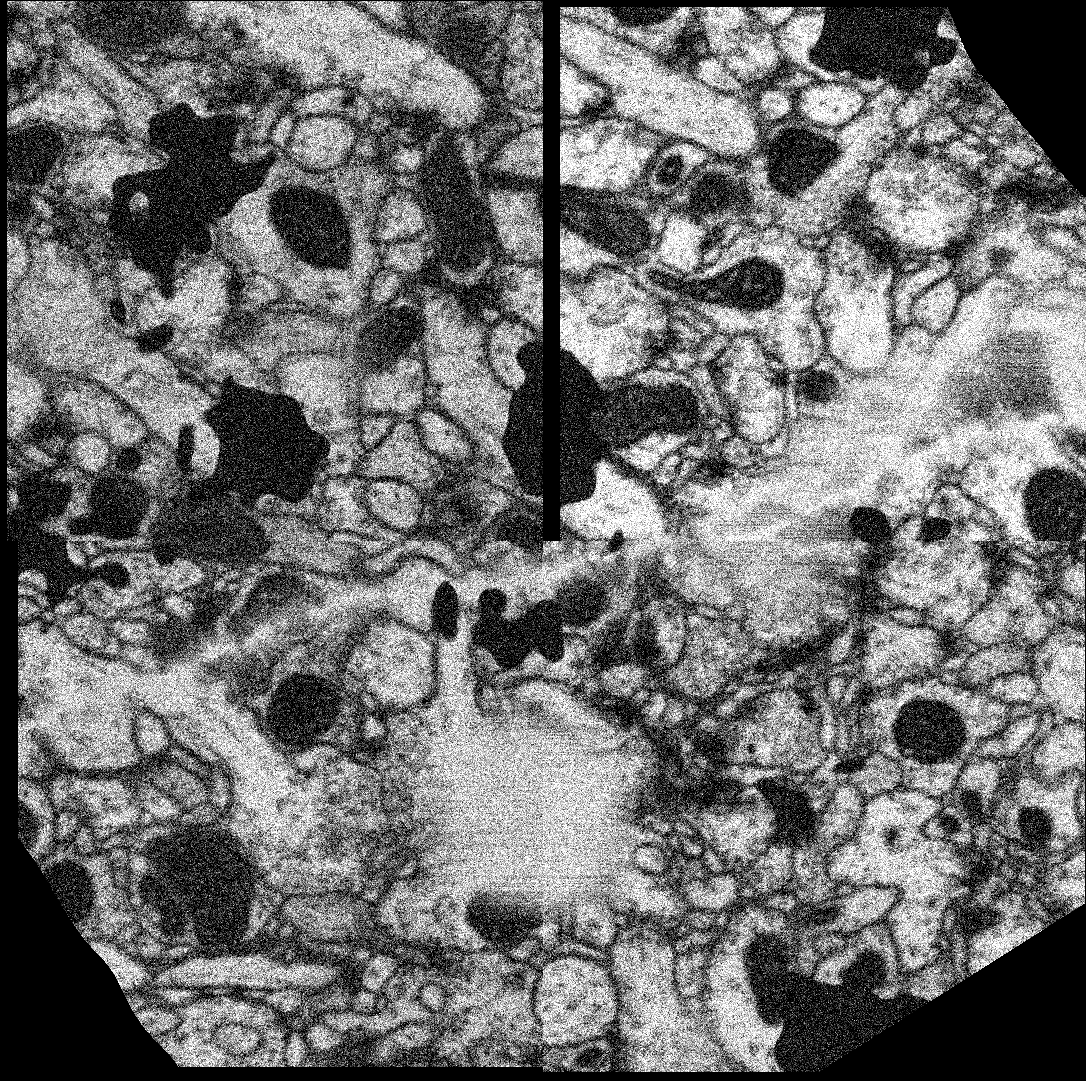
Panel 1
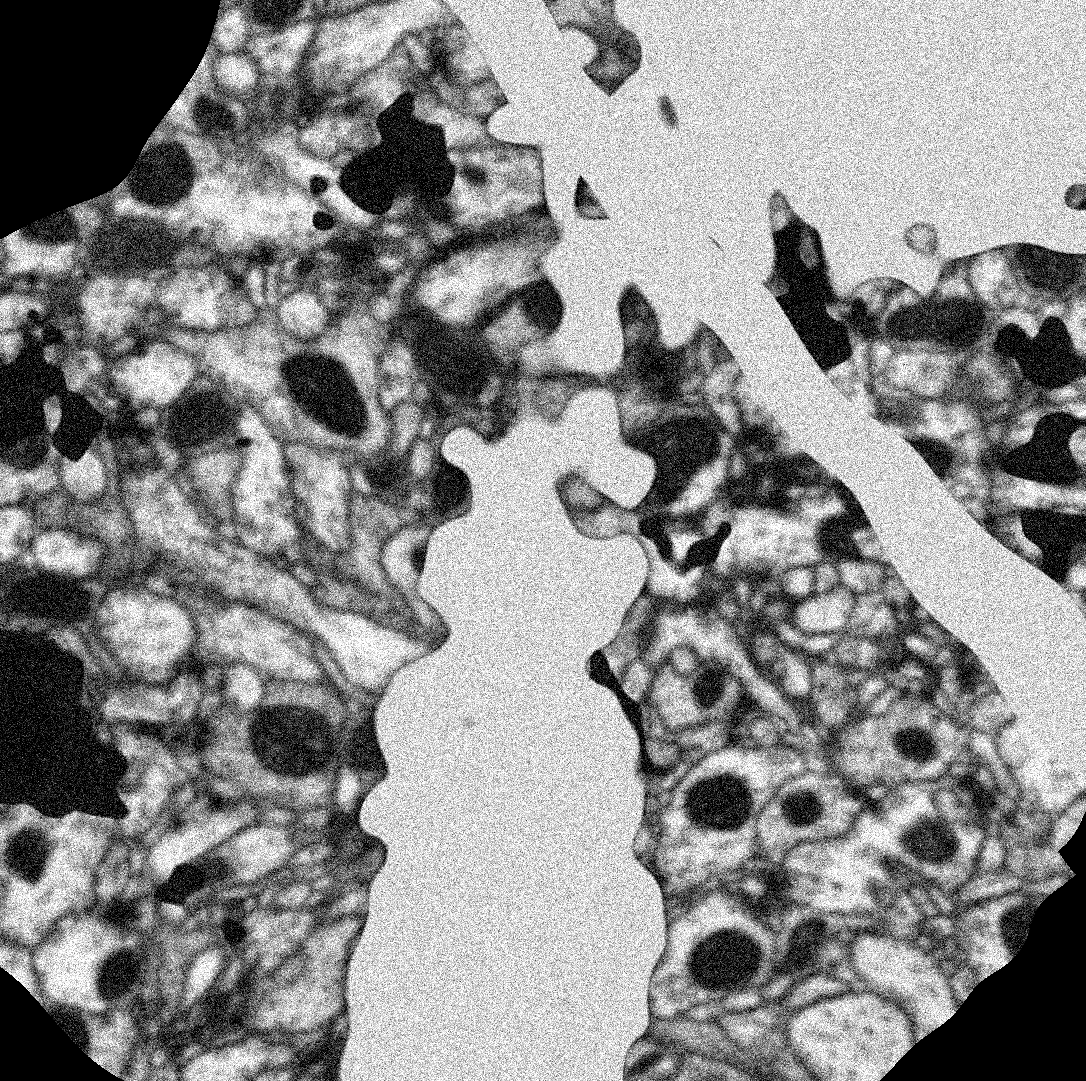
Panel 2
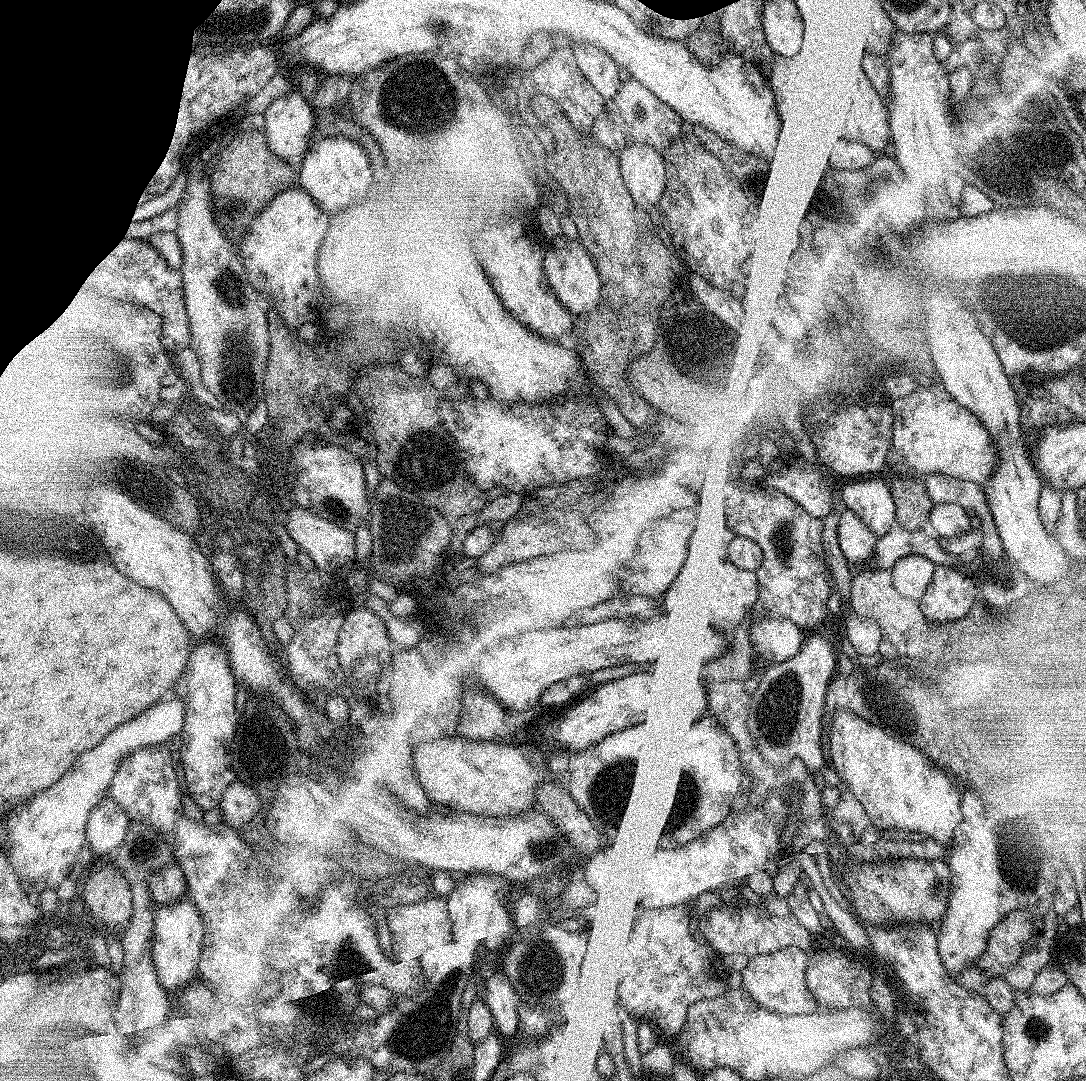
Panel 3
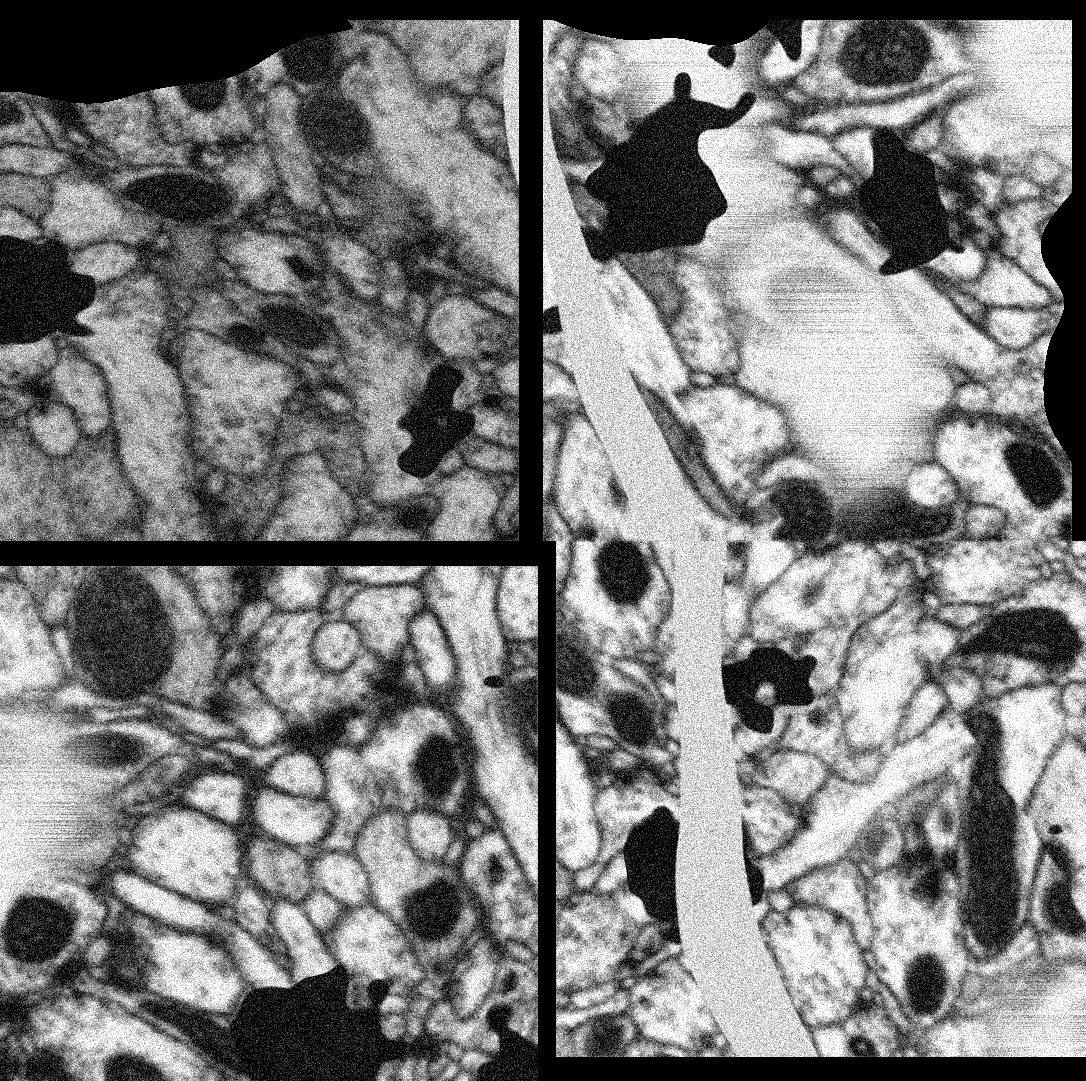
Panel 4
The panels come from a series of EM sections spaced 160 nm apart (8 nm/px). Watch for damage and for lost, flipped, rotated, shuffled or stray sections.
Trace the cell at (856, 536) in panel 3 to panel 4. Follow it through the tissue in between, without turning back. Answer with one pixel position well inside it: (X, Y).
(298, 771)

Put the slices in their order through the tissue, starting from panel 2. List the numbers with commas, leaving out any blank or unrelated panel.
2, 1, 4, 3

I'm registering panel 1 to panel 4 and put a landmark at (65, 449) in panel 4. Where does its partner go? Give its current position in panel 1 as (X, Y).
(109, 466)

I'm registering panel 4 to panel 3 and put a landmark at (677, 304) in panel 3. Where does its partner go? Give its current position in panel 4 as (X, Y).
(72, 599)

